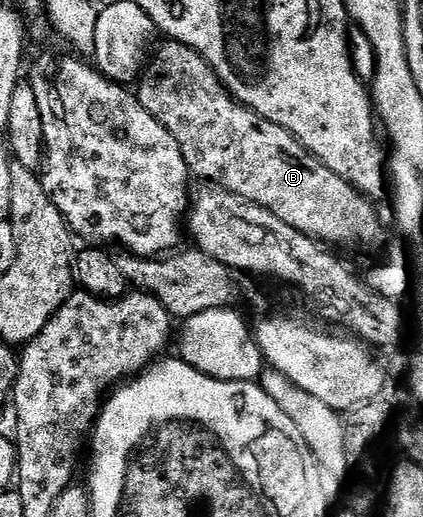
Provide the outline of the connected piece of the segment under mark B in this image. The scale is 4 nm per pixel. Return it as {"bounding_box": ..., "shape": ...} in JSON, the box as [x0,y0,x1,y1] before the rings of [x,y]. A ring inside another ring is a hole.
{"bounding_box":[136,39,382,246],"shape":[[[167,39],[165,43],[157,45],[140,77],[136,95],[138,101],[174,135],[182,148],[186,165],[195,177],[202,176],[198,178],[223,184],[228,190],[272,210],[272,214],[293,228],[330,246],[374,244],[381,238],[382,220],[371,197],[359,192],[349,181],[313,156],[283,124],[254,112],[235,98],[231,89],[222,85],[221,78],[214,73],[213,66],[202,57],[205,55],[199,49],[181,40]]]}

